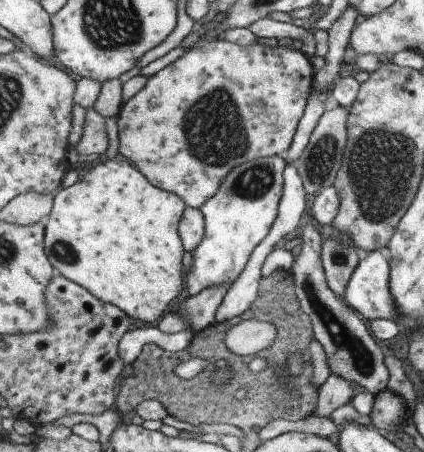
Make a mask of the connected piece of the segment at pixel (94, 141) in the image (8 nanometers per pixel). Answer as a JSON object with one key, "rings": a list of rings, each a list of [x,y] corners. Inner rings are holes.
{"rings":[[[94,107],[84,109],[82,136],[76,145],[76,150],[78,154],[84,154],[86,157],[90,154],[98,154],[103,157],[108,150],[107,119],[102,117]]]}

